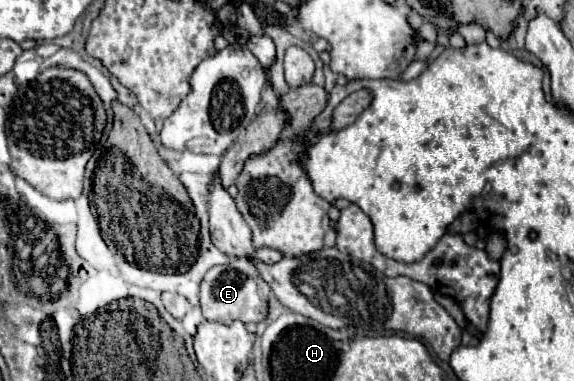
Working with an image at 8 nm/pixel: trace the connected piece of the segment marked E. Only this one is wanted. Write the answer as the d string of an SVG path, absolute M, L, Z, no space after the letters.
M232 258L222 266L214 266L206 272L200 284L200 306L204 318L222 324L230 324L232 320L242 320L244 324L262 322L268 314L268 296L270 286L262 278L256 278L256 268L248 258Z

